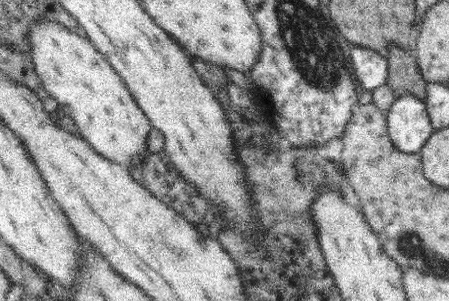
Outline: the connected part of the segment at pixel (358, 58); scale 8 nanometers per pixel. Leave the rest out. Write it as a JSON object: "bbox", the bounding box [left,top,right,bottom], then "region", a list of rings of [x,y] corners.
{"bbox":[351,48,389,92],"region":[[[355,48],[351,52],[351,58],[356,79],[362,88],[372,92],[388,84],[389,61],[386,56],[369,48]]]}

